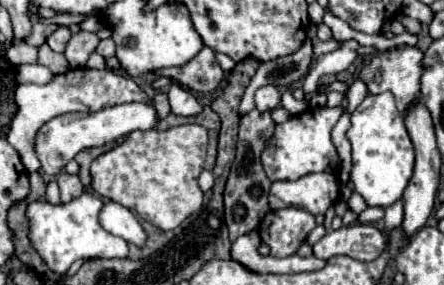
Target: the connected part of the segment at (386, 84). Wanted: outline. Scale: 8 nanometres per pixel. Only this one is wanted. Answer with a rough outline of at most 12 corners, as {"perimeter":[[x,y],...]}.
{"perimeter":[[399,47],[361,71],[401,113],[419,97],[423,51]]}

